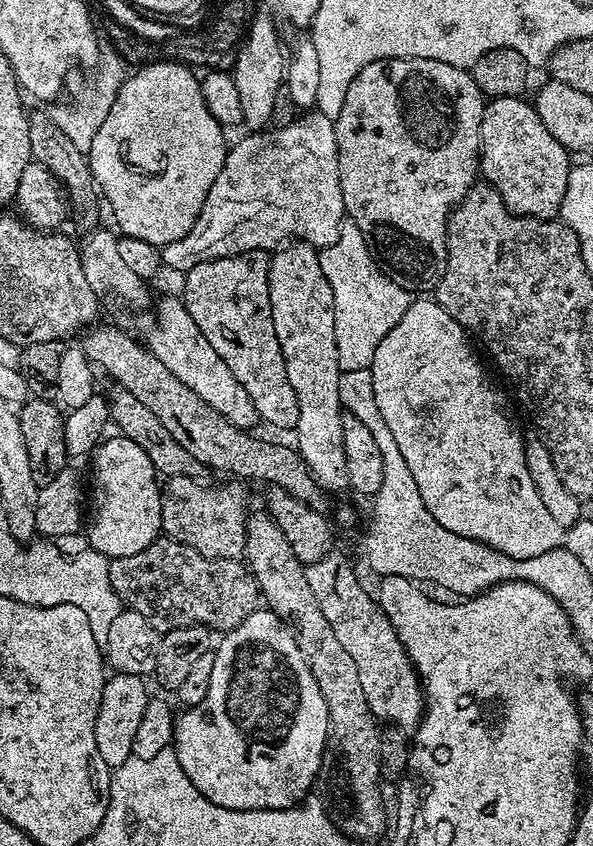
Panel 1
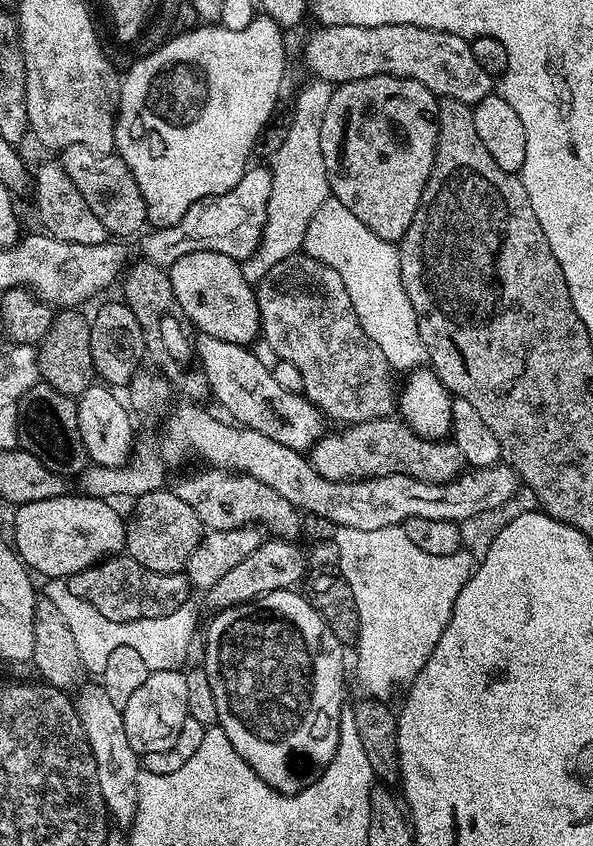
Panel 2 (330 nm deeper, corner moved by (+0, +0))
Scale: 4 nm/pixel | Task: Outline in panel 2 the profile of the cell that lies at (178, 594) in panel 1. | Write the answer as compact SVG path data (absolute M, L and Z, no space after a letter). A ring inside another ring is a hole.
M127 554L110 556L86 570L75 572L67 577L66 586L70 594L78 594L82 602L90 602L102 618L110 618L110 622L119 624L165 616L190 600L190 585L184 572L146 570L146 566L134 562L134 558Z

